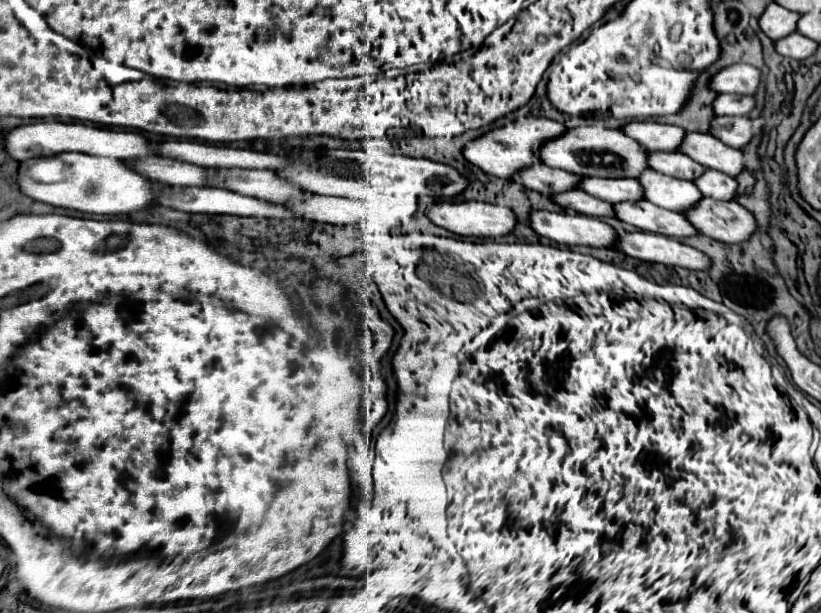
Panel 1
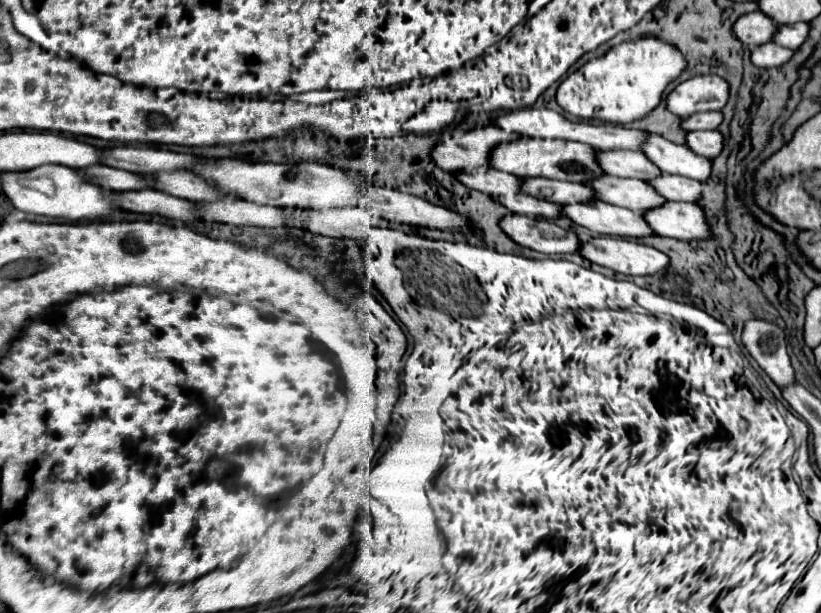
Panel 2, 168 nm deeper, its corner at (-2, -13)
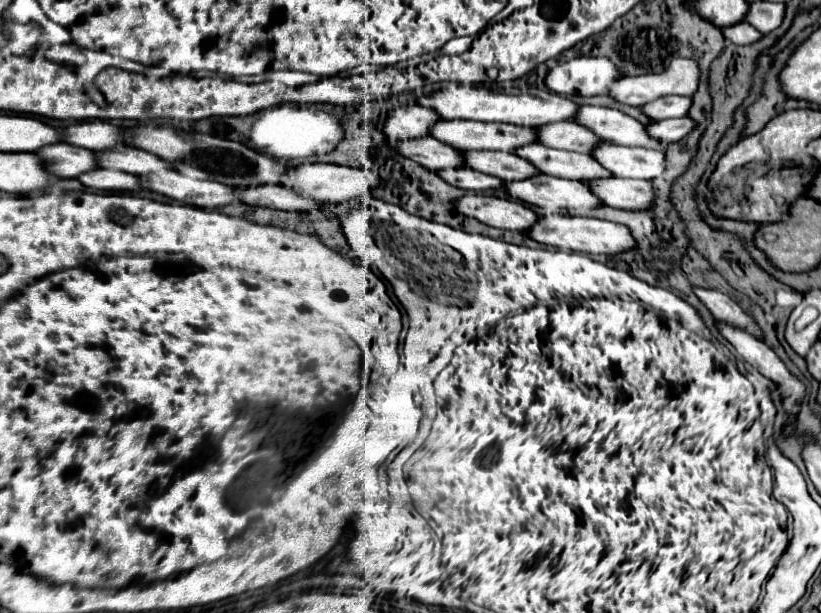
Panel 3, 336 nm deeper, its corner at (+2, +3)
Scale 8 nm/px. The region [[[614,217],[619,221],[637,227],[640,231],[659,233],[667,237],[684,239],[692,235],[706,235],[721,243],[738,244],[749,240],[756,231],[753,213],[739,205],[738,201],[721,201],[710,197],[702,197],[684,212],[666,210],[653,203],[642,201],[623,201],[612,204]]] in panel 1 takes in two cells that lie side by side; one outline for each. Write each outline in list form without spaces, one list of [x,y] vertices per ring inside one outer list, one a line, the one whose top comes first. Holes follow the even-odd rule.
[[[703,196],[693,207],[682,212],[682,215],[698,234],[721,243],[747,242],[756,231],[753,213],[736,200],[721,201]]]
[[[644,200],[613,203],[612,210],[619,221],[633,225],[640,231],[659,233],[676,239],[698,234],[682,212],[666,210]]]

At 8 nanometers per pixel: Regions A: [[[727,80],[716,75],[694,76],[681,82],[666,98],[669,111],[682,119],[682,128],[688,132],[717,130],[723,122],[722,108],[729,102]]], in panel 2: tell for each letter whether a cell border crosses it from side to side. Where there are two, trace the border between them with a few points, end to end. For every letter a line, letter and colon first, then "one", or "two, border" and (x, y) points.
A: two, border (720, 111), (699, 111), (682, 119)

